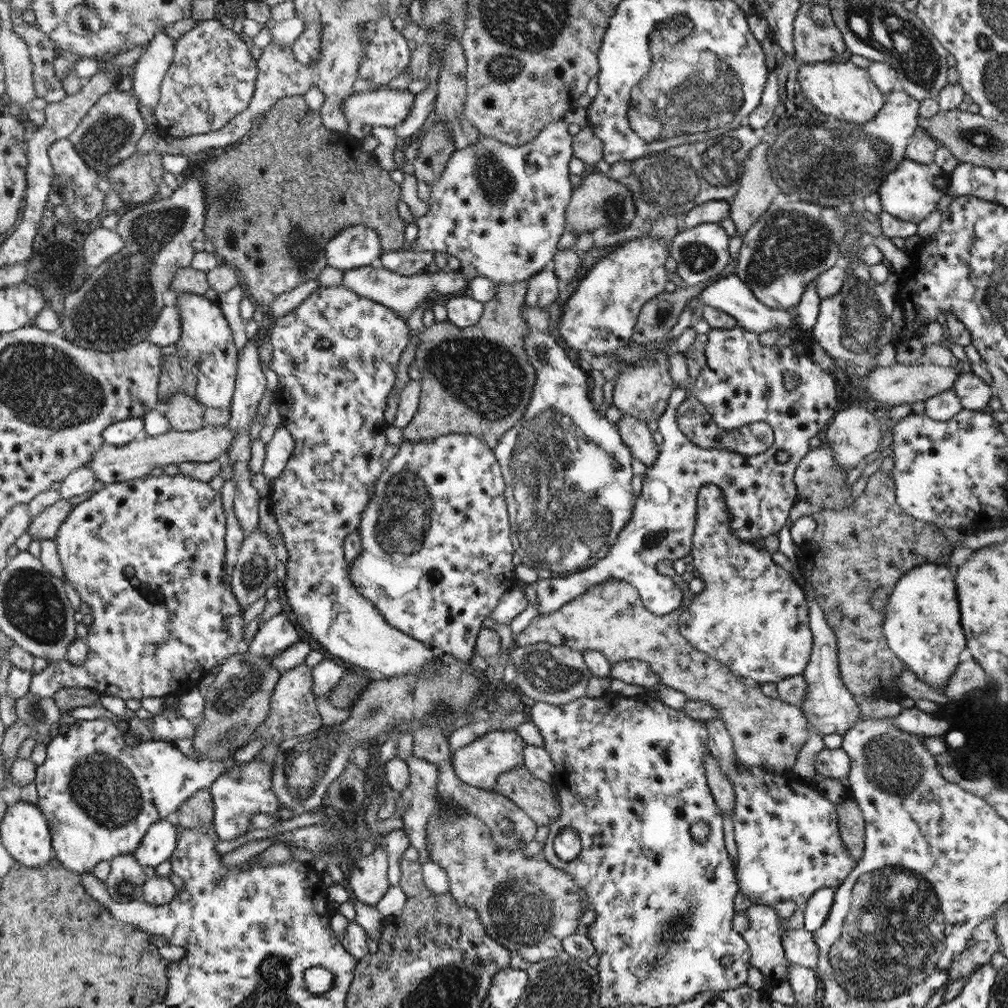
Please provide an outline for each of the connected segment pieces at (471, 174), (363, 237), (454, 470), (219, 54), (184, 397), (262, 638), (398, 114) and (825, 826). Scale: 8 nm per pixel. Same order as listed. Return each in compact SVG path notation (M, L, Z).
M563 119L547 124L535 139L532 139L522 146L504 144L503 141L494 140L487 136L481 136L478 139L478 142L469 144L464 149L456 149L448 159L439 181L431 185L428 212L424 214L424 216L416 219L418 238L413 243L413 246L408 246L408 249L418 252L434 250L458 258L461 262L460 269L465 272L465 275L469 280L466 290L470 288L470 282L473 278L476 278L476 276L488 278L488 280L493 282L495 288L513 285L514 283L527 282L532 275L536 275L544 269L551 268L553 260L555 259L555 254L561 249L560 240L564 240L564 236L568 236L570 230L567 224L568 203L571 202L572 195L575 194L577 187L576 184L572 184L572 174L570 174L570 161L573 157L574 136L568 133L568 124Z
M368 224L342 230L330 238L325 246L327 266L343 272L364 265L377 264L384 252L380 247L380 236Z
M453 433L428 441L406 440L398 449L394 459L386 464L386 470L376 483L375 496L364 509L363 519L357 528L363 549L359 558L350 562L350 576L353 584L376 605L390 624L408 633L408 636L415 637L416 640L421 640L440 652L450 653L464 662L468 662L475 652L475 642L483 628L482 622L491 616L502 596L516 587L518 581L514 580L517 578L514 576L514 564L512 564L515 545L510 544L511 519L507 511L507 500L504 500L505 480L502 480L498 461L495 452L488 448L487 442L467 433Z
M218 17L198 21L196 28L175 40L173 59L154 108L159 132L182 138L226 127L236 114L247 110L255 95L254 80L258 74L248 46L233 30L226 30Z
M175 392L169 402L161 405L170 428L176 431L195 432L205 428L204 406L186 392Z
M281 612L260 623L251 644L250 654L274 657L280 651L300 641L300 634L294 624Z
M388 87L366 93L354 92L341 102L339 112L344 116L342 130L360 138L362 126L386 126L395 128L414 108L416 96L408 90Z
M738 761L734 766L731 766L728 776L735 790L735 805L733 808L732 820L734 823L735 842L737 844L738 860L736 862L737 878L743 893L751 900L754 905L764 905L773 907L776 904L783 903L785 900L793 900L796 904L803 906L807 900L819 891L820 888L834 887L838 888L844 879L851 874L855 868L856 860L851 859L850 849L839 833L838 812L835 803L828 800L824 794L819 791L817 786L812 782L805 782L796 775L789 772L784 773L784 776L776 776L776 772L771 772L771 768L761 768L759 765L747 766Z

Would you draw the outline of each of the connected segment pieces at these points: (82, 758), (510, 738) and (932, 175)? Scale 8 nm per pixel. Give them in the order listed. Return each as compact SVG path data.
M94 719L76 721L69 726L65 734L54 733L50 736L50 742L47 744L46 759L39 768L39 775L36 780L41 796L39 806L43 809L44 816L47 817L48 826L50 827L51 845L55 852L54 858L58 859L60 864L65 866L68 870L74 871L80 875L84 872L92 872L93 868L99 862L110 861L117 856L124 856L125 854L133 854L140 842L142 842L142 838L144 838L151 824L162 820L162 818L166 819L168 814L176 812L176 810L190 799L196 791L200 789L209 789L211 784L214 783L220 775L227 774L227 770L230 769L233 763L233 761L224 760L190 759L186 757L173 742L150 739L150 741L141 741L141 743L136 746L128 746L126 742L124 742L124 746L120 746L122 740L124 740L124 737L120 729L110 720Z
M506 727L504 730L488 731L480 735L476 741L459 748L452 756L451 763L457 777L470 786L492 791L498 778L503 772L514 770L516 767L523 766L523 750L526 743L522 737L514 730Z
M905 158L897 169L883 180L878 194L884 212L918 225L930 212L937 210L936 206L940 198L946 194L946 190L948 190L948 176L938 164L933 162L920 164Z

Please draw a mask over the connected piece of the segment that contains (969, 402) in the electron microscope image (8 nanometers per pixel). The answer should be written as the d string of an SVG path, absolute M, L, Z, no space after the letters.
M973 372L960 373L953 386L963 408L982 411L992 398L992 387Z

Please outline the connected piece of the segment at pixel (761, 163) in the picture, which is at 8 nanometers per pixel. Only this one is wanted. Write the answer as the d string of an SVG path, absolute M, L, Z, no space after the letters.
M767 143L759 145L749 152L745 160L745 171L738 192L729 199L729 218L736 227L736 234L746 235L748 230L768 210L775 196L781 192L776 179L771 175L767 163Z

